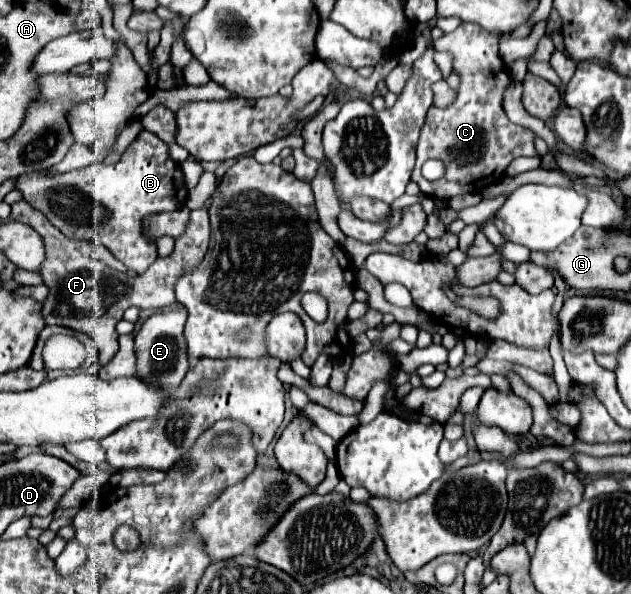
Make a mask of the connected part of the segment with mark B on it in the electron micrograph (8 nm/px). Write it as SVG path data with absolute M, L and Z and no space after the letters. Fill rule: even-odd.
M142 130L116 166L94 162L60 176L26 174L18 178L16 188L22 190L24 200L36 210L42 210L64 236L100 242L126 268L144 274L156 260L156 242L144 232L144 218L150 214L172 212L180 208L188 196L184 174L180 176L180 166L170 160L166 148L168 146L156 138L156 134Z

